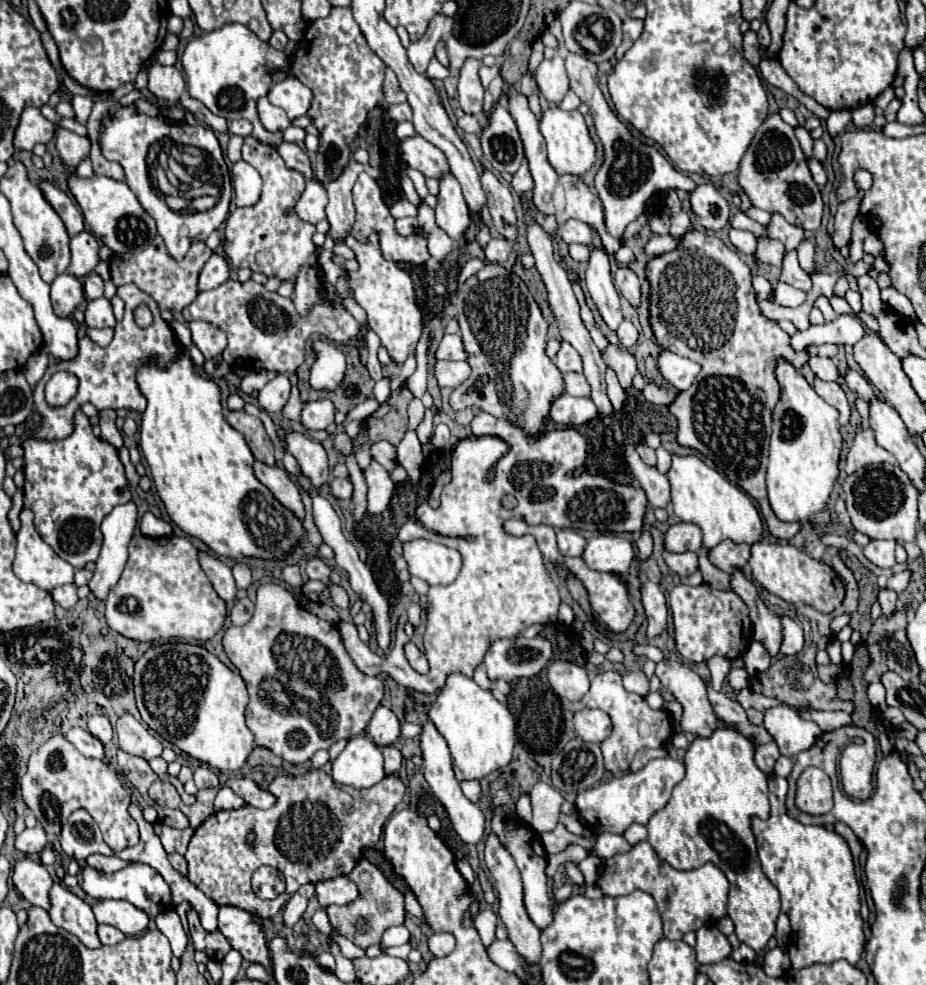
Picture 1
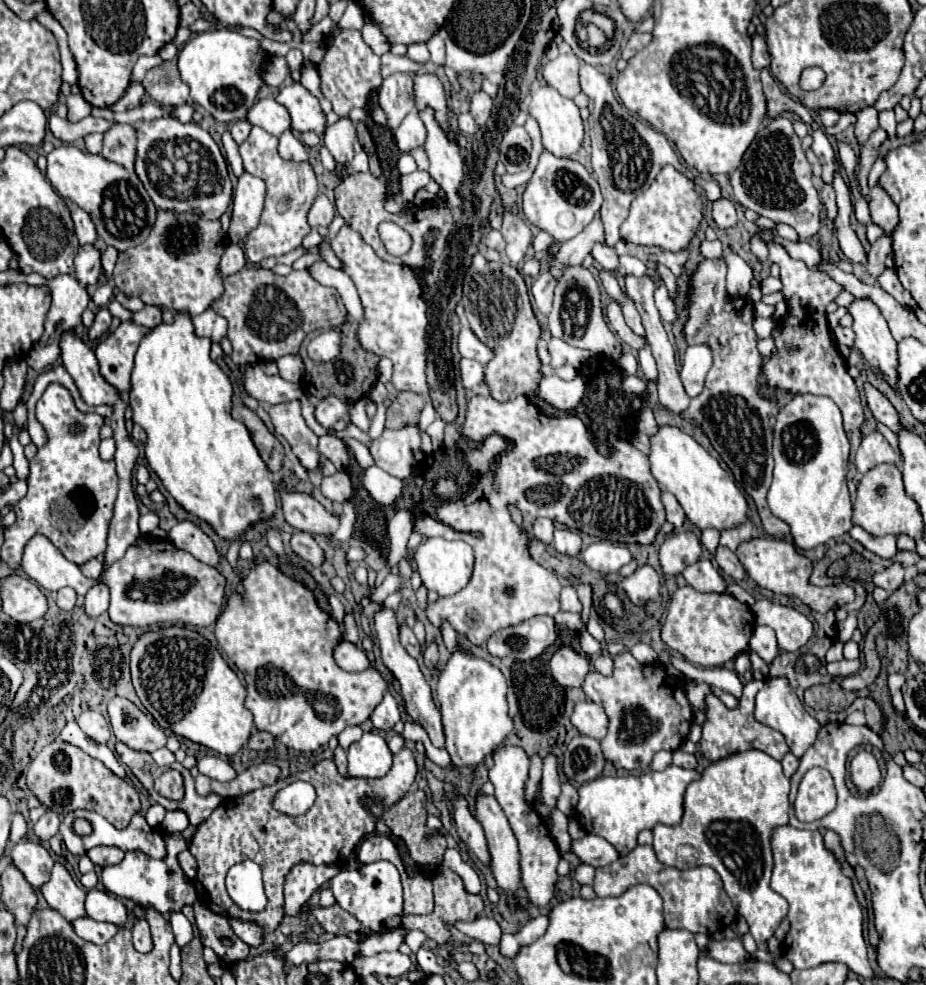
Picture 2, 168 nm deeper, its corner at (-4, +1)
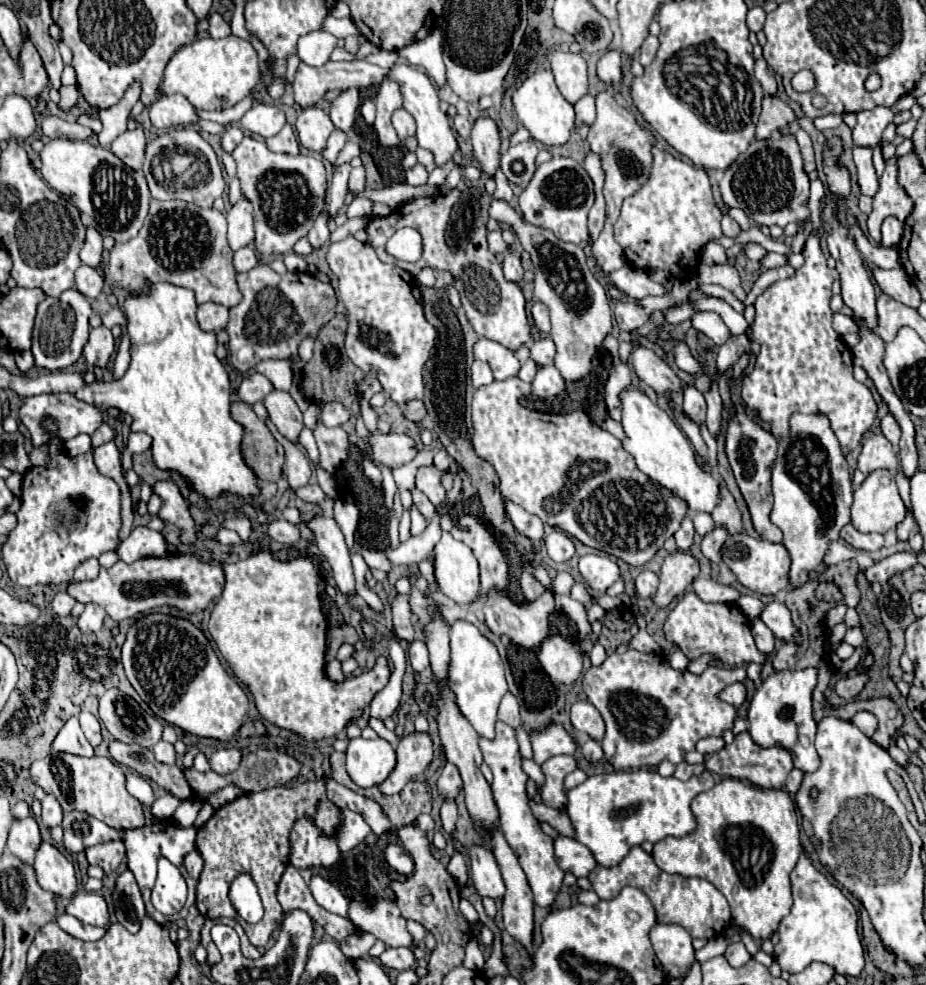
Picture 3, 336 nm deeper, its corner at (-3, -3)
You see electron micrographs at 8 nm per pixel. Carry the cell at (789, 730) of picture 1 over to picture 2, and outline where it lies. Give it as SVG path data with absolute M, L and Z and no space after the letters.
M784 676L782 678L766 678L764 680L762 690L756 694L756 712L754 712L754 718L760 724L780 732L786 738L786 744L790 746L790 752L794 756L798 756L798 758L802 758L804 752L814 744L816 734L820 730L820 724L804 710L800 698L796 696L794 688L790 686L788 678L784 678Z

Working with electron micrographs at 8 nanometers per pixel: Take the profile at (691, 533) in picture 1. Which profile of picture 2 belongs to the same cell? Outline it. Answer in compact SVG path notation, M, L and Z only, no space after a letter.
M672 532L660 548L660 568L666 576L676 578L688 564L700 560L702 546L696 534L692 532Z

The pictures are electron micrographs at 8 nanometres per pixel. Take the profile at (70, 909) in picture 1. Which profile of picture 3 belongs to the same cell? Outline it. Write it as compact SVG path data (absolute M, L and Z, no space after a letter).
M43 842L35 858L35 876L43 890L53 892L59 898L71 900L77 894L77 880L73 864L53 846Z

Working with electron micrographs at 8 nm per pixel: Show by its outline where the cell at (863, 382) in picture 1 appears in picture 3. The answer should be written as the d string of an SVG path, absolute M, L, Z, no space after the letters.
M885 414L885 416L881 418L881 430L883 430L885 438L887 438L893 446L897 446L897 444L899 444L901 428L899 428L899 424L895 422L895 418L893 418L891 414Z

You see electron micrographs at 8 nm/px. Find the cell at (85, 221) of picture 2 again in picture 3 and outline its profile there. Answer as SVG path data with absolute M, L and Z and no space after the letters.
M87 226L87 238L81 248L81 262L95 268L101 262L101 252L103 252L103 238L93 226Z

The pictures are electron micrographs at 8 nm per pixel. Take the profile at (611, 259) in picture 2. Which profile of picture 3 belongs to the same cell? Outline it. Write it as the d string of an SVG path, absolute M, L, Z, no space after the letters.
M625 264L623 268L619 270L613 270L609 274L609 280L621 290L625 292L627 296L633 296L633 298L643 298L643 296L659 296L665 292L663 286L655 284L653 280L647 280L647 274L643 270L637 270L629 264Z

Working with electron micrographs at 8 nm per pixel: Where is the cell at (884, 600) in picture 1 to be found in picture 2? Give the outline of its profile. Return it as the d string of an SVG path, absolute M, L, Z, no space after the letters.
M894 562L892 566L884 568L882 572L876 572L872 576L872 580L874 580L876 586L884 588L886 592L894 592L904 582L904 566L900 562Z

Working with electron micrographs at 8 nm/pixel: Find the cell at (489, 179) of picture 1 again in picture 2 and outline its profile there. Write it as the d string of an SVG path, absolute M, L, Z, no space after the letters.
M508 210L504 212L504 224L502 224L502 236L506 240L506 260L510 264L520 264L526 256L526 250L532 244L530 228L524 224L522 218L510 214Z

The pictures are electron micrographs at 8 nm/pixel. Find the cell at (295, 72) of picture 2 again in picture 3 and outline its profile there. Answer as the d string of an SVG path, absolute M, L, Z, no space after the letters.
M355 60L355 62L327 62L321 68L315 68L315 66L309 66L309 64L301 62L297 72L295 72L295 80L293 80L291 88L293 88L295 102L299 106L307 108L307 106L317 104L323 98L323 94L327 90L331 90L331 88L369 88L369 86L379 86L385 80L387 74L389 74L387 68L381 68L381 66L363 62L363 60Z

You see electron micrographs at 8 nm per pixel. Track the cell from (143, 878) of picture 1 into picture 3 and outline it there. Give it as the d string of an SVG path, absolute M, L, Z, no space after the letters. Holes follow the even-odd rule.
M163 822L163 824L145 824L143 828L135 828L135 830L127 830L125 832L125 850L127 850L127 868L133 872L137 884L139 884L139 890L143 894L143 900L145 900L145 906L147 906L147 914L151 918L155 918L159 924L169 924L171 920L179 920L179 918L185 918L187 916L187 910L195 904L195 888L197 888L197 882L187 874L187 870L183 868L183 858L187 852L191 852L195 848L195 834L197 834L197 828L179 828L171 822ZM159 856L165 856L167 860L171 860L171 864L175 864L183 878L187 880L187 886L189 886L189 896L187 896L187 904L183 906L183 910L175 916L175 918L169 918L165 914L161 914L159 910L153 908L151 904L151 888L155 886L155 878L157 878L157 858Z

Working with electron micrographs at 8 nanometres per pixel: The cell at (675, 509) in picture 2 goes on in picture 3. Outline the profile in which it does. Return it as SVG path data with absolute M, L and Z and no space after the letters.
M685 516L683 522L681 522L681 528L675 532L677 548L679 548L679 550L689 550L691 542L693 542L693 534L695 534L695 530L693 530L693 522L691 522L689 516Z

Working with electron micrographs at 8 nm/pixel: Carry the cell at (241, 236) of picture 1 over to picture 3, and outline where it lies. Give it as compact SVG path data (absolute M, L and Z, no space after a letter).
M245 136L233 150L237 162L237 176L241 180L243 194L255 208L255 250L261 256L279 256L293 252L299 238L307 236L311 222L325 204L325 168L315 156L287 156L275 154L259 138Z

